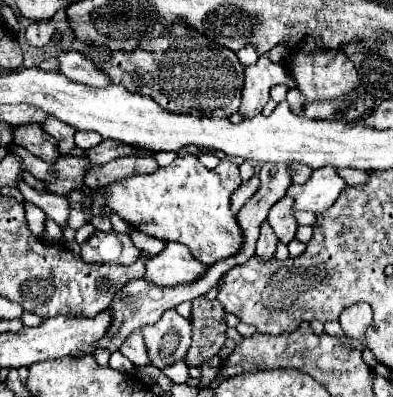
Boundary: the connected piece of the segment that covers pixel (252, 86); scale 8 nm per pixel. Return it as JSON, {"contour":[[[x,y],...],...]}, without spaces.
{"contour":[[[262,54],[254,66],[246,66],[244,70],[244,90],[242,90],[242,104],[240,114],[244,118],[260,114],[264,104],[270,100],[270,88],[284,84],[288,88],[296,88],[296,80],[290,76],[286,64],[272,62],[268,54]]]}

